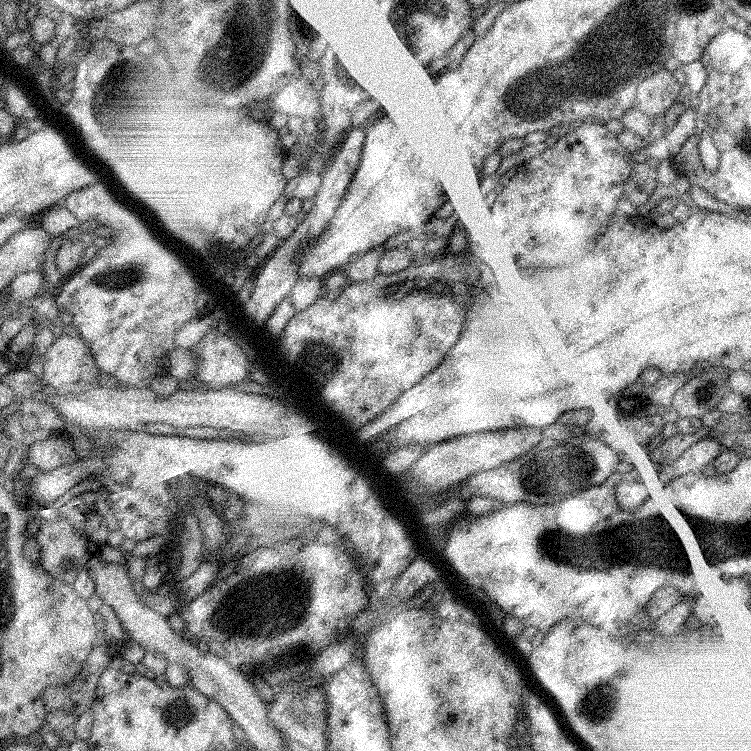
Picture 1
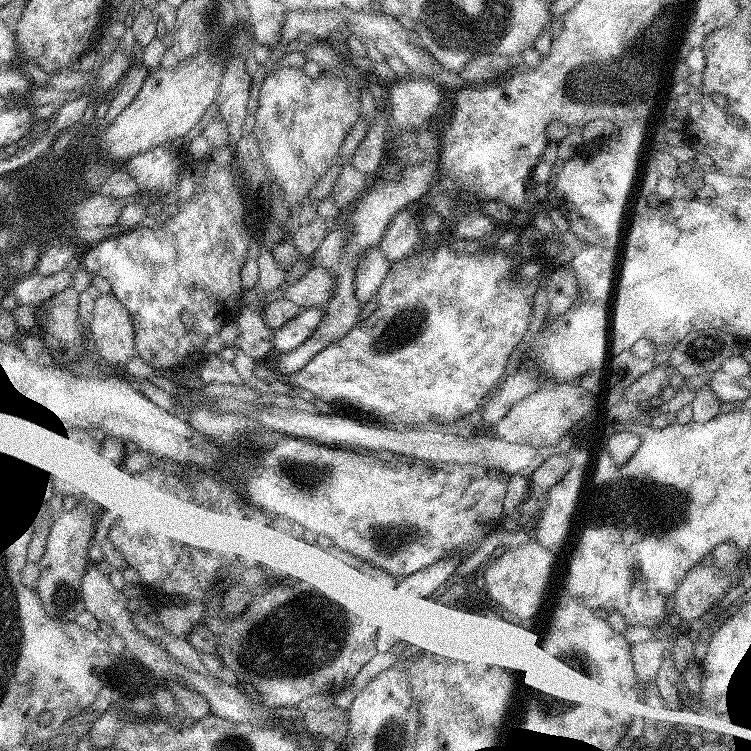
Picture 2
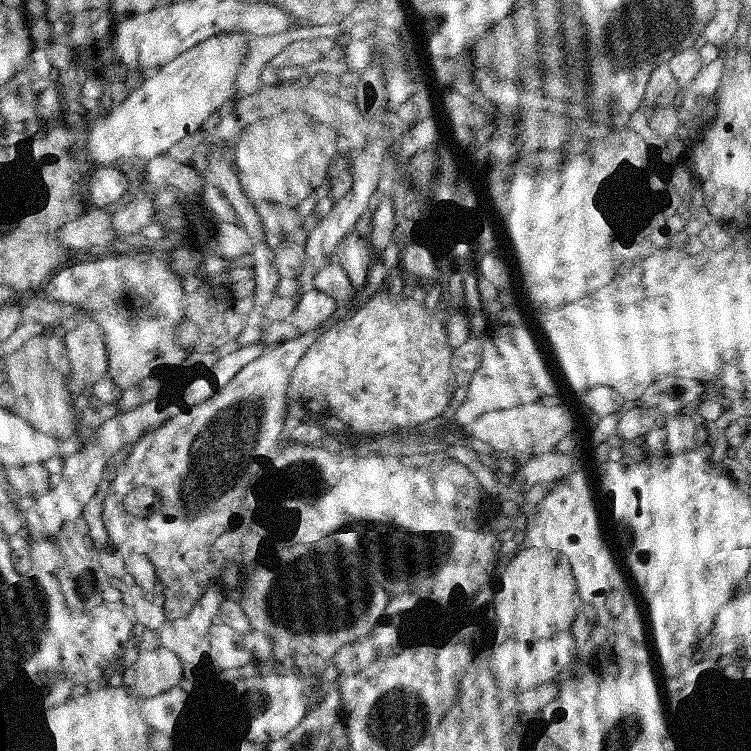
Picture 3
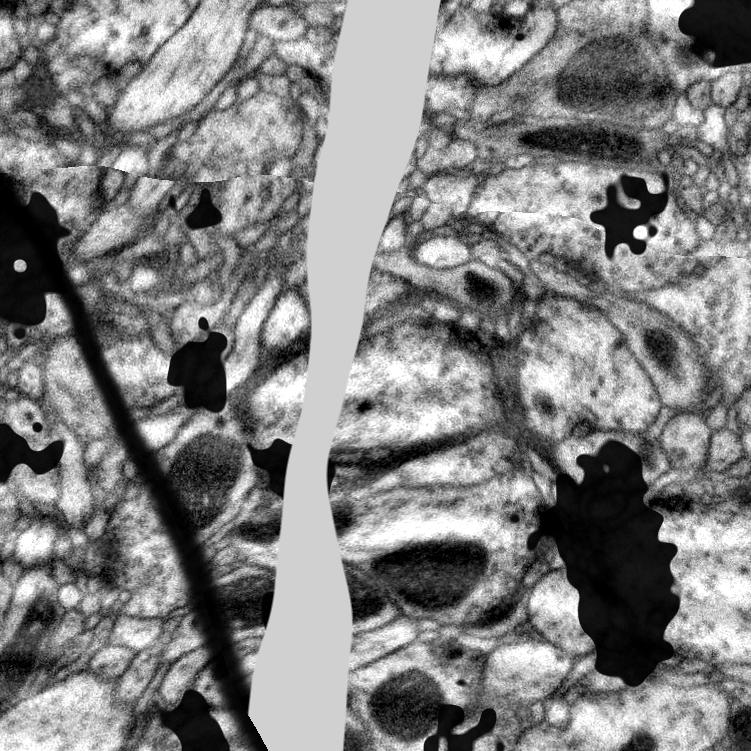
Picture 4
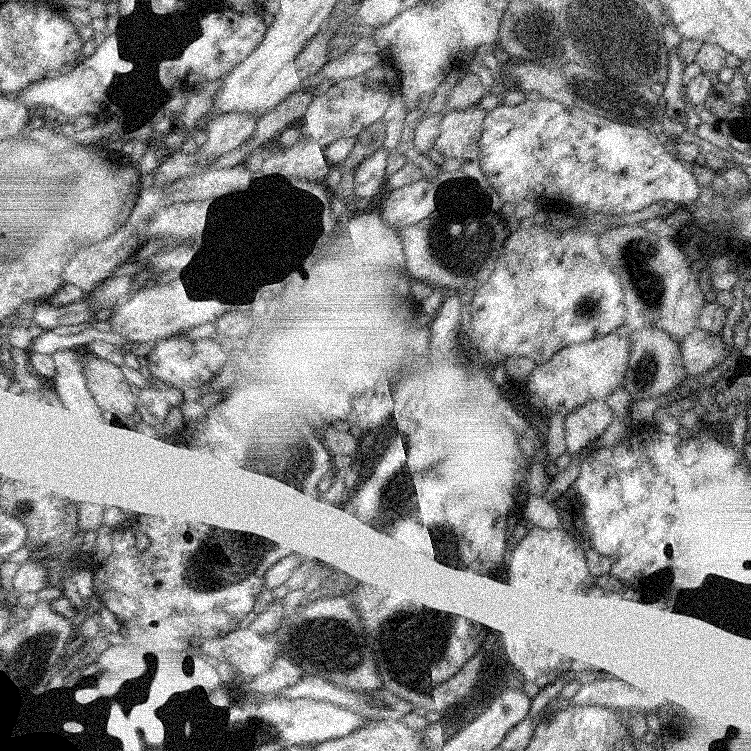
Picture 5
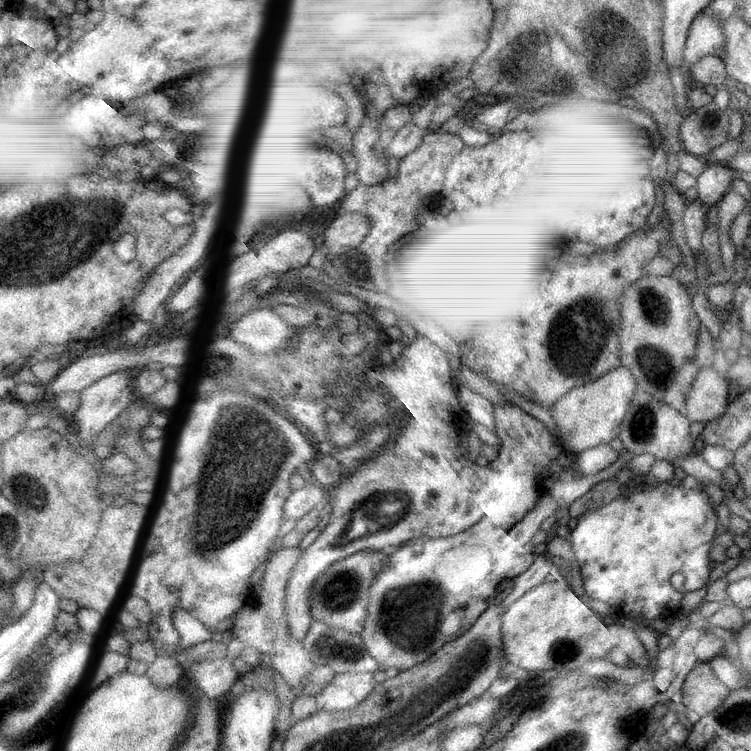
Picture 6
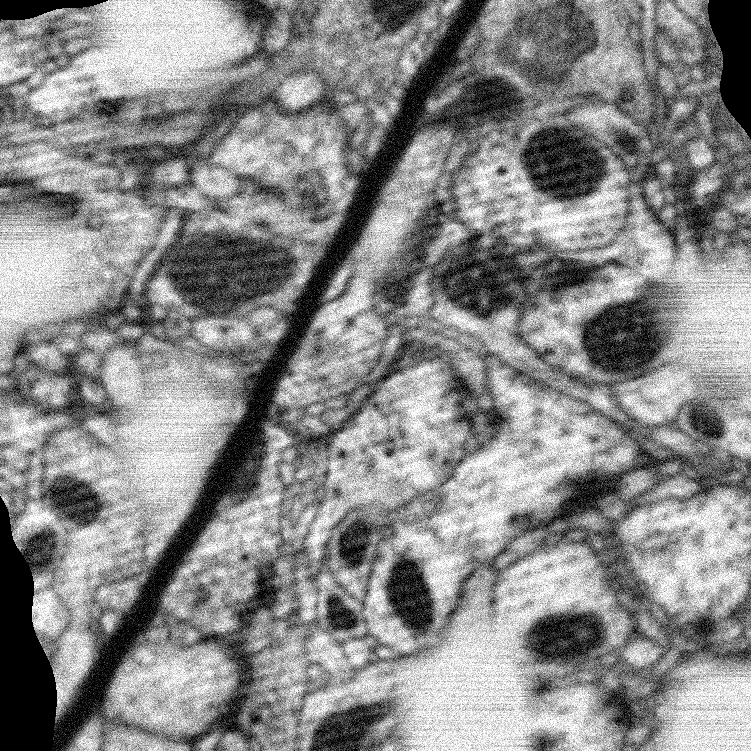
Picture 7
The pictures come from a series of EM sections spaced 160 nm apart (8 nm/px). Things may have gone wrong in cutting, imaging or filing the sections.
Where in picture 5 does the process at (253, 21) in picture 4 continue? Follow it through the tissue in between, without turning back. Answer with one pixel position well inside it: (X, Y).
(379, 8)

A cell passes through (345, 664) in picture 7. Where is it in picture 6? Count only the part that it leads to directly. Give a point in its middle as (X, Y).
(264, 625)

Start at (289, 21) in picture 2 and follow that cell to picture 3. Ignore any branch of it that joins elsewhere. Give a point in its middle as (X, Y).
(298, 53)

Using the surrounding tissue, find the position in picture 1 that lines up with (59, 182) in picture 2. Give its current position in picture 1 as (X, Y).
(1, 213)

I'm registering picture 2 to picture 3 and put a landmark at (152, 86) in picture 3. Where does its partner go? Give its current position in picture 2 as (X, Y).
(201, 43)

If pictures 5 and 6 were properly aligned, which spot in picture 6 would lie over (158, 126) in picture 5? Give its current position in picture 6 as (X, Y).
(154, 115)

